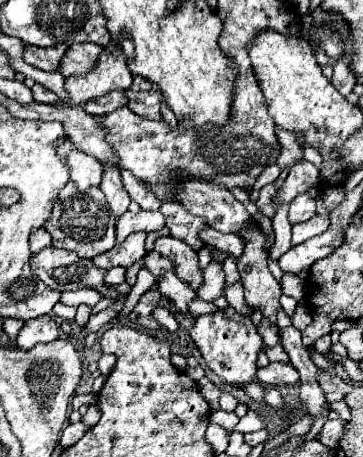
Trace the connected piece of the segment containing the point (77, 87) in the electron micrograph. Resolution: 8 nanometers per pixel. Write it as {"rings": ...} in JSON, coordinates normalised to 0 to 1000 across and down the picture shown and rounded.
{"rings":[[[355,81],[333,85],[333,94],[306,90],[300,103],[278,116],[262,147],[234,164],[201,164],[179,177],[196,221],[174,225],[185,234],[234,230],[240,221],[267,217],[317,195],[355,195],[361,186],[361,155],[350,133],[366,125],[366,90]]]}

